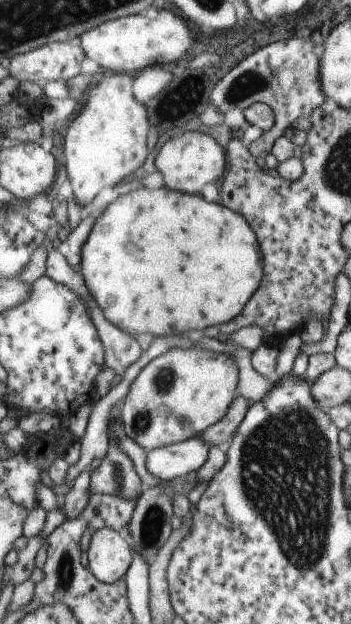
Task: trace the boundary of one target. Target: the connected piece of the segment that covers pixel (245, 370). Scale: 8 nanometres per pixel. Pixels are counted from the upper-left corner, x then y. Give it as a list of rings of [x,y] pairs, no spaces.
[[[243,347],[230,353],[236,360],[240,370],[240,385],[238,385],[238,396],[245,396],[251,400],[251,404],[262,399],[267,399],[267,394],[277,383],[276,379],[262,376],[253,365],[253,350]]]

